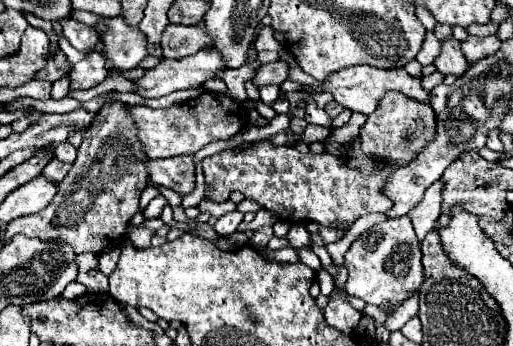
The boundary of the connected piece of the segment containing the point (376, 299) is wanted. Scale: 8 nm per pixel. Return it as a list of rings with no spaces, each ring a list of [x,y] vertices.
[[[408,216],[386,220],[366,230],[364,236],[350,246],[344,260],[348,270],[348,280],[344,284],[346,294],[362,298],[366,304],[380,306],[388,314],[392,314],[406,298],[418,292],[424,280],[420,242]]]

